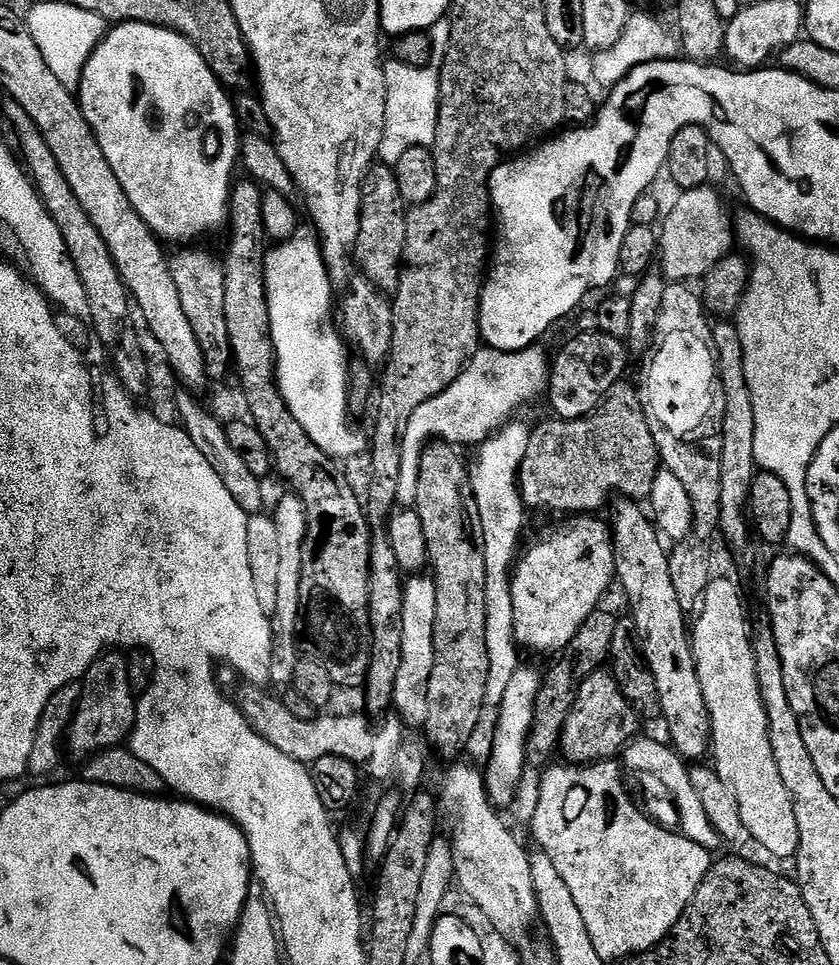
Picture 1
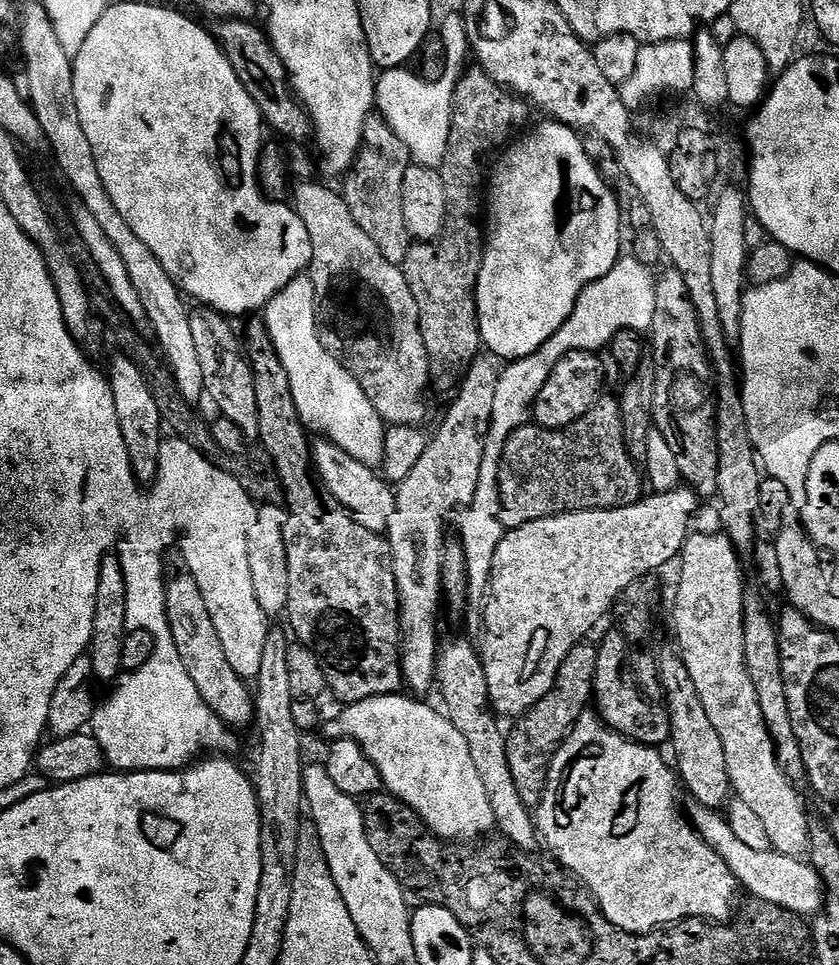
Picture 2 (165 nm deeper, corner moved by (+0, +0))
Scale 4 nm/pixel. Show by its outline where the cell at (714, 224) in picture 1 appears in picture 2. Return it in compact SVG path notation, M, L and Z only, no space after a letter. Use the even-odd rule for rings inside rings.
M621 258L605 276L598 278L593 284L586 285L577 297L576 305L563 326L537 352L521 360L505 363L501 367L498 390L494 390L492 419L486 429L486 443L483 446L476 493L470 507L465 511L469 512L464 516L464 529L458 533L458 539L464 545L469 577L488 578L492 575L494 554L506 531L500 521L500 491L496 482L500 469L500 451L508 440L509 434L525 427L530 409L535 404L536 396L546 382L546 378L552 373L552 367L568 351L599 353L600 348L607 349L620 332L647 333L654 314L655 293L653 269L637 260Z

